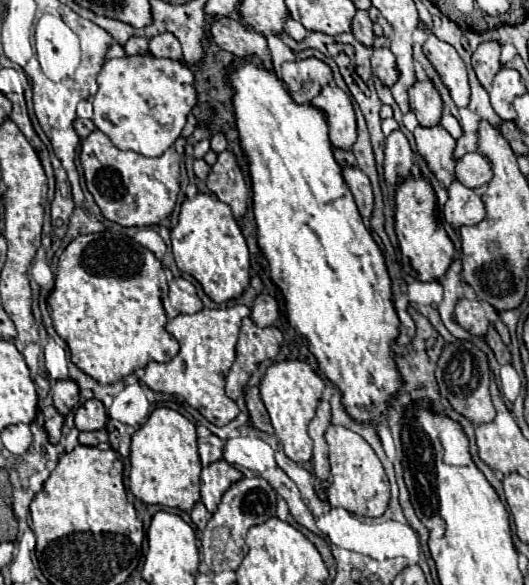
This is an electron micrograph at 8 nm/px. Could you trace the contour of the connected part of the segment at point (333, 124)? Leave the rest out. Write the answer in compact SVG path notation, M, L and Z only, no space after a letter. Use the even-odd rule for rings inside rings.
M324 85L320 95L310 101L314 107L326 111L332 145L350 149L356 141L356 117L350 97L336 85Z

